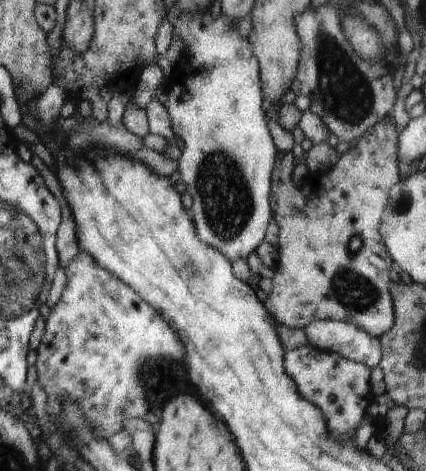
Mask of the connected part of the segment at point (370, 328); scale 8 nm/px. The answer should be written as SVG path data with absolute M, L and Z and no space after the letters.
M386 118L376 123L351 144L346 153L341 154L332 173L332 187L328 187L328 191L322 185L298 189L292 183L296 159L292 152L283 152L284 156L272 172L270 193L272 217L279 227L279 258L272 267L272 287L264 303L276 323L292 329L304 329L312 321L338 320L354 323L376 338L390 331L395 320L388 277L392 257L378 233L378 227L388 203L388 193L401 179L397 159L398 142L399 134L393 119Z

